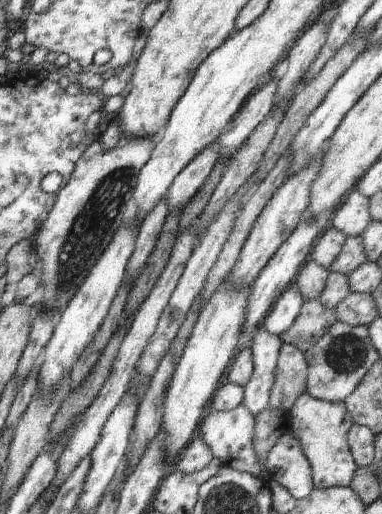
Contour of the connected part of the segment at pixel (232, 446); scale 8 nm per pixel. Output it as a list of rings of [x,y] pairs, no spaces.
[[[240,404],[228,411],[216,411],[209,408],[208,413],[202,419],[195,436],[202,439],[215,458],[220,459],[226,466],[250,473],[258,479],[269,481],[272,479],[267,469],[262,467],[256,451],[254,451],[255,417]]]

